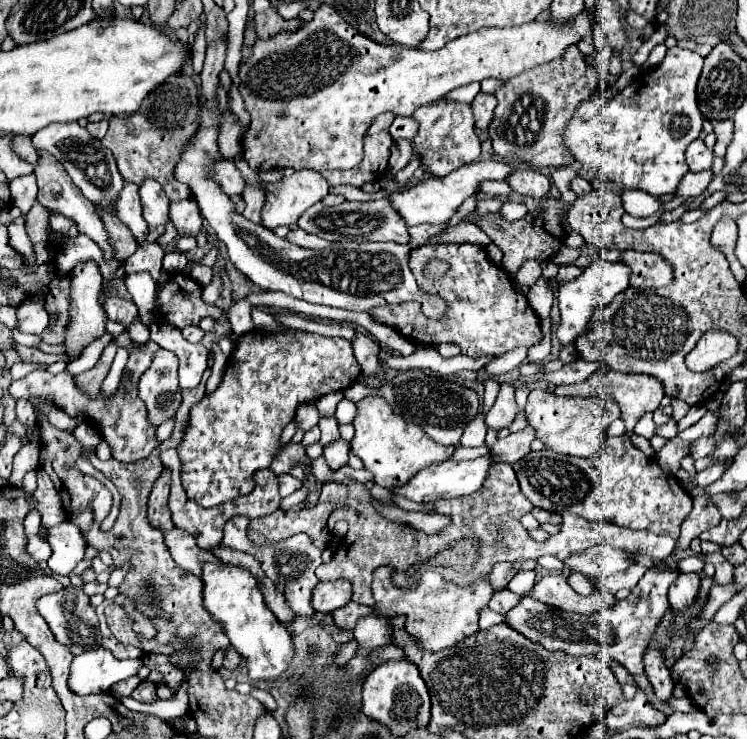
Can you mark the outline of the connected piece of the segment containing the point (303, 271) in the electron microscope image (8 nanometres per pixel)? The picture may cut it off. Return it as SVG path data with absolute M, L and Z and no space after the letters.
M228 37L216 39L206 49L206 61L204 71L200 73L202 79L202 107L198 111L196 119L196 133L188 139L184 145L184 151L180 155L180 161L176 163L174 177L180 183L186 183L192 191L192 197L196 199L202 217L206 217L208 225L214 229L218 239L226 245L230 261L240 269L254 285L258 285L264 291L282 291L296 299L304 299L308 303L320 303L330 307L340 307L348 311L370 311L372 307L386 305L386 303L404 303L410 299L420 301L422 311L432 319L438 319L446 305L440 299L422 295L416 287L414 275L408 269L408 257L410 257L410 245L398 245L398 243L334 243L328 249L302 249L286 239L280 239L272 231L264 229L258 223L248 221L244 215L236 213L236 205L230 201L230 197L216 185L212 179L212 167L222 161L220 147L218 147L218 133L220 133L220 111L216 93L220 87L218 75L224 71L224 59L228 49Z

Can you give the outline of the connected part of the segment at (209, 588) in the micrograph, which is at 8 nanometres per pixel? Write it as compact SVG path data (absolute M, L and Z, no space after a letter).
M206 563L202 567L202 583L204 583L204 607L212 613L216 621L224 625L230 645L246 661L248 677L252 681L278 679L290 667L296 651L294 651L292 635L266 607L256 579L246 569L240 567L228 567L224 563L216 567L212 563Z

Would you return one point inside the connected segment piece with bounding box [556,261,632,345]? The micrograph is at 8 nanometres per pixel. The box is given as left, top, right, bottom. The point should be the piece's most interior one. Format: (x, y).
(603, 280)

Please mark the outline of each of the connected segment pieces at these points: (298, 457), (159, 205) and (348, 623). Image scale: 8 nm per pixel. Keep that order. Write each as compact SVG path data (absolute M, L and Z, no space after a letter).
M288 443L288 445L284 445L280 449L279 453L272 461L270 469L277 475L288 473L295 461L302 463L307 467L310 466L310 459L301 443Z
M146 179L140 185L140 199L144 209L144 221L150 229L164 227L168 223L168 197L154 179Z
M348 603L336 611L332 611L334 615L334 623L338 627L348 627L348 629L354 629L356 625L356 619L358 617L364 617L366 613L370 613L370 607L366 605L360 605L360 603Z

